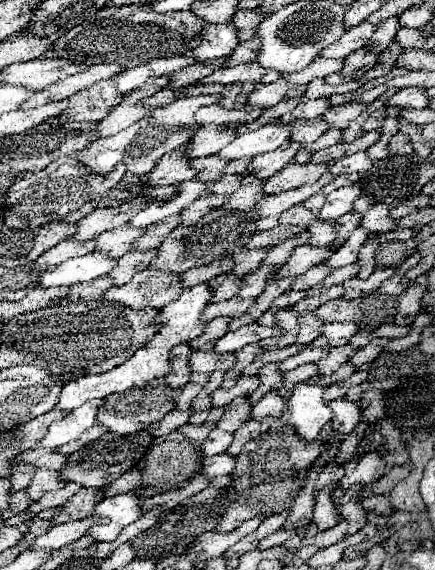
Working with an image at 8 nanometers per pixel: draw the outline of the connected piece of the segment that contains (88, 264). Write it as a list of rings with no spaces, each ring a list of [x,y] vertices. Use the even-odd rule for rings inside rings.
[[[97,253],[67,259],[61,265],[43,271],[39,275],[39,281],[35,287],[41,287],[41,289],[73,287],[73,285],[79,285],[79,283],[85,283],[85,281],[105,275],[113,265],[115,265],[115,259],[97,257]]]

